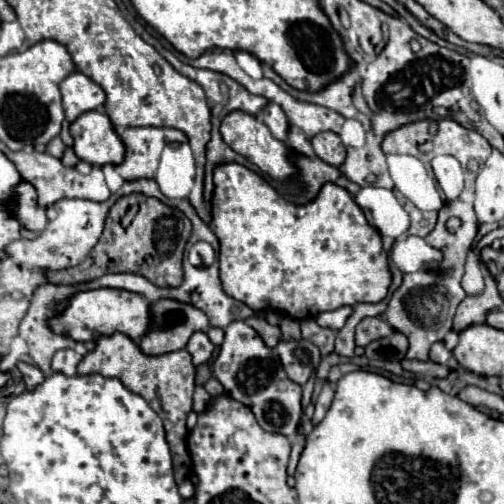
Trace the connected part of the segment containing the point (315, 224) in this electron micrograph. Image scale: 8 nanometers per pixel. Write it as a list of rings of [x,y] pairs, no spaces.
[[[237,163],[217,167],[213,181],[213,231],[221,243],[221,281],[229,297],[255,311],[279,311],[295,319],[315,317],[343,305],[357,305],[363,301],[379,303],[385,299],[391,285],[391,273],[387,253],[381,247],[381,235],[367,223],[361,207],[357,207],[355,199],[345,189],[327,183],[313,203],[295,207],[279,197],[263,177]]]

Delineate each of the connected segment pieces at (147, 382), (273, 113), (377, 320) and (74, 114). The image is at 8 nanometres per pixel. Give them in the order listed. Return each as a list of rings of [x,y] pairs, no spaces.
[[[123,333],[113,335],[101,335],[95,343],[95,349],[89,351],[79,367],[79,375],[91,375],[101,373],[103,377],[119,377],[127,389],[141,395],[153,411],[163,417],[167,441],[171,445],[173,455],[173,469],[175,469],[175,481],[181,483],[191,475],[191,455],[187,451],[187,413],[193,407],[193,389],[195,389],[195,365],[191,359],[191,353],[187,349],[171,351],[165,355],[145,355],[137,341],[129,339]]]
[[[269,103],[269,105],[263,109],[261,119],[263,119],[263,123],[271,129],[271,133],[273,133],[275,139],[279,139],[279,141],[285,141],[285,139],[287,139],[289,119],[287,119],[285,111],[283,111],[279,105]]]
[[[365,317],[355,329],[355,343],[365,347],[371,341],[387,337],[391,333],[393,333],[393,327],[389,327],[389,323],[385,319],[381,319],[381,317]]]
[[[73,71],[69,77],[65,77],[59,83],[59,91],[61,91],[65,119],[69,123],[75,121],[81,113],[93,111],[105,103],[105,91],[79,71]]]

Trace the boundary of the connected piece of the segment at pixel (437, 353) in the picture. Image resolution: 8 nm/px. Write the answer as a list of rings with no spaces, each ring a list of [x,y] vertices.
[[[435,343],[435,345],[431,347],[429,359],[431,359],[431,361],[435,361],[435,363],[445,365],[445,363],[449,363],[449,359],[451,359],[451,351],[449,351],[443,343]]]

